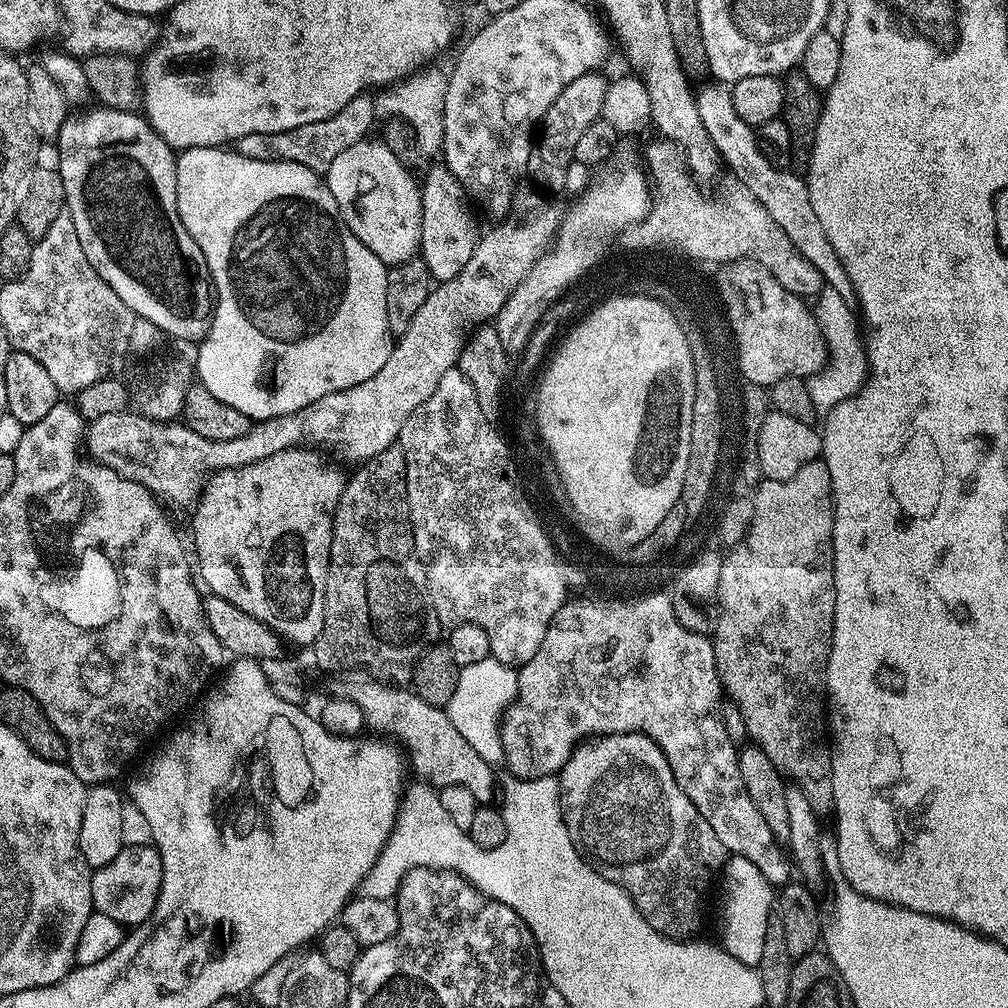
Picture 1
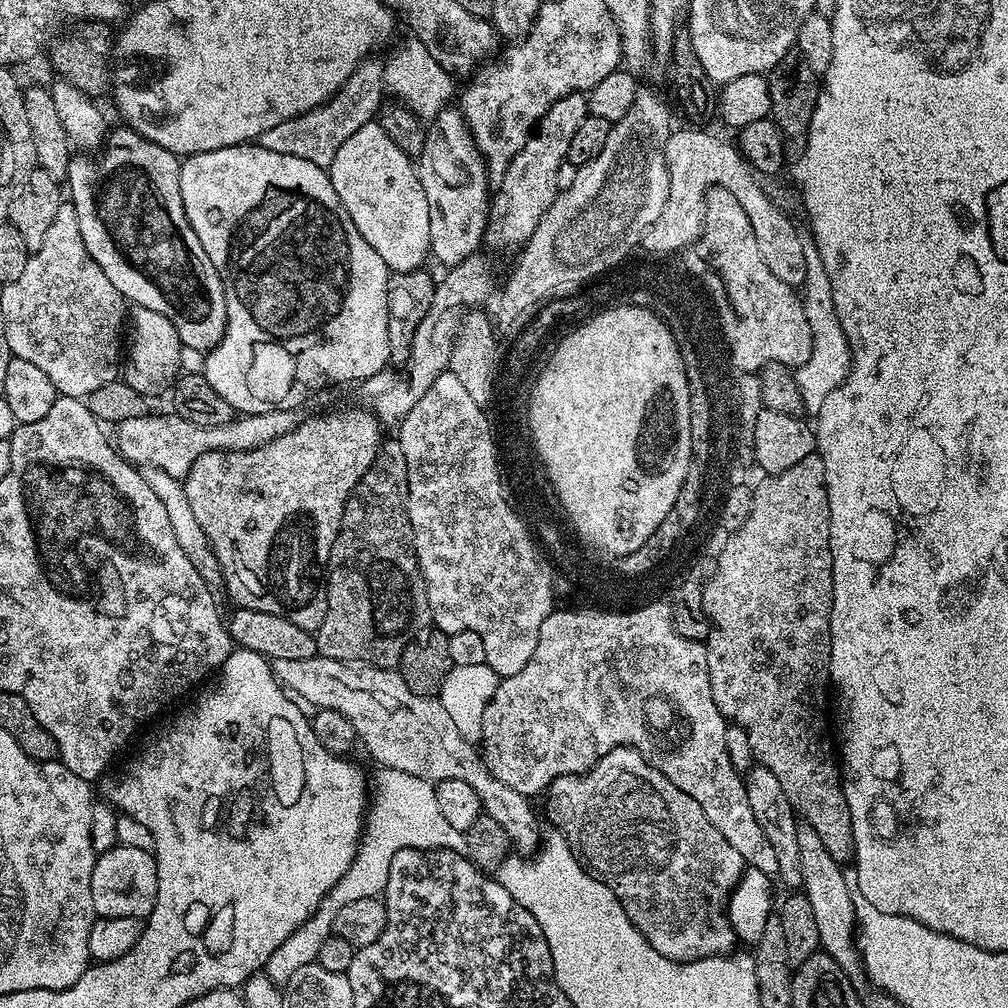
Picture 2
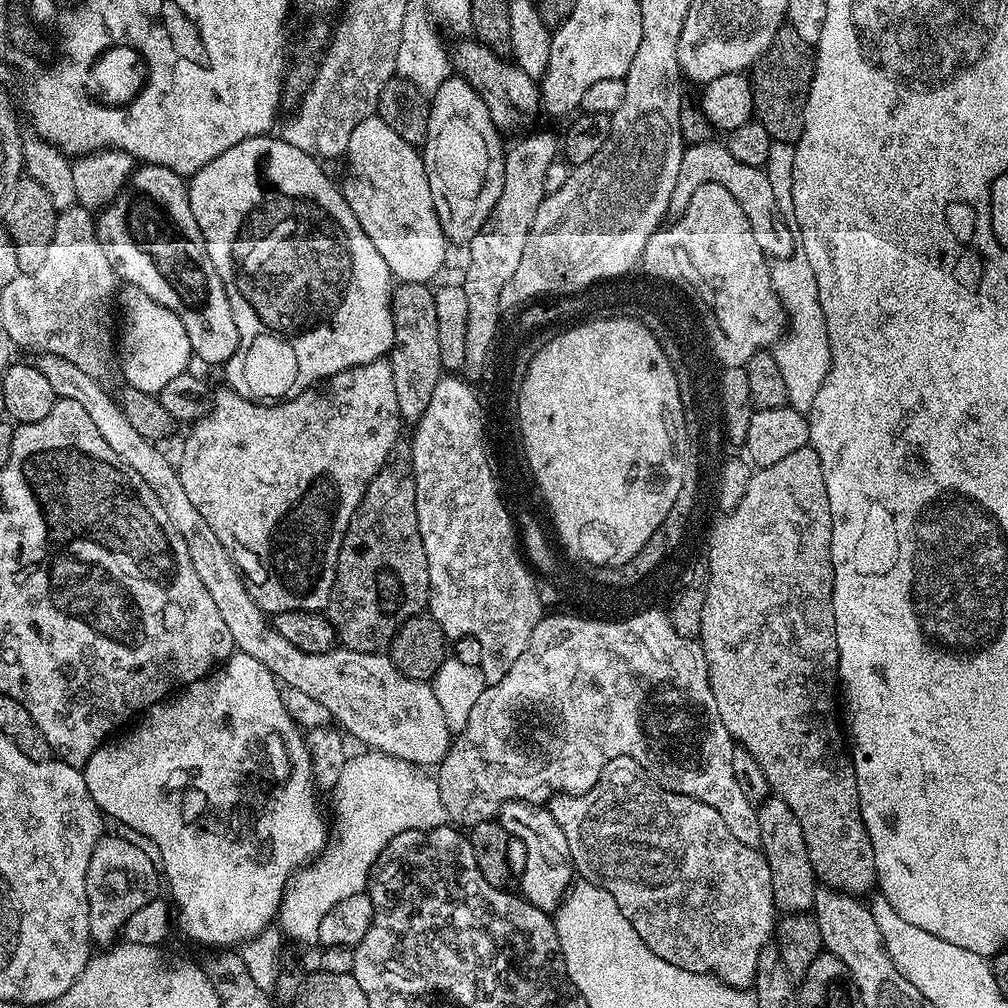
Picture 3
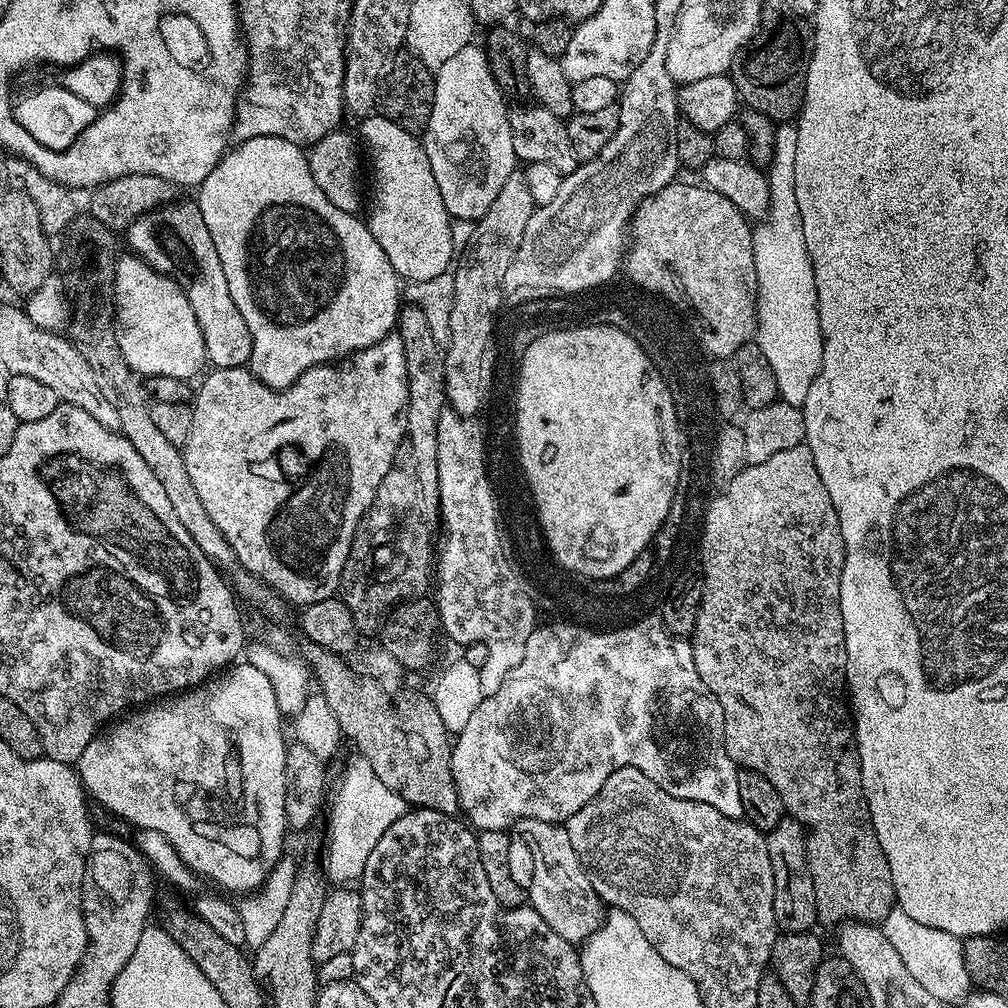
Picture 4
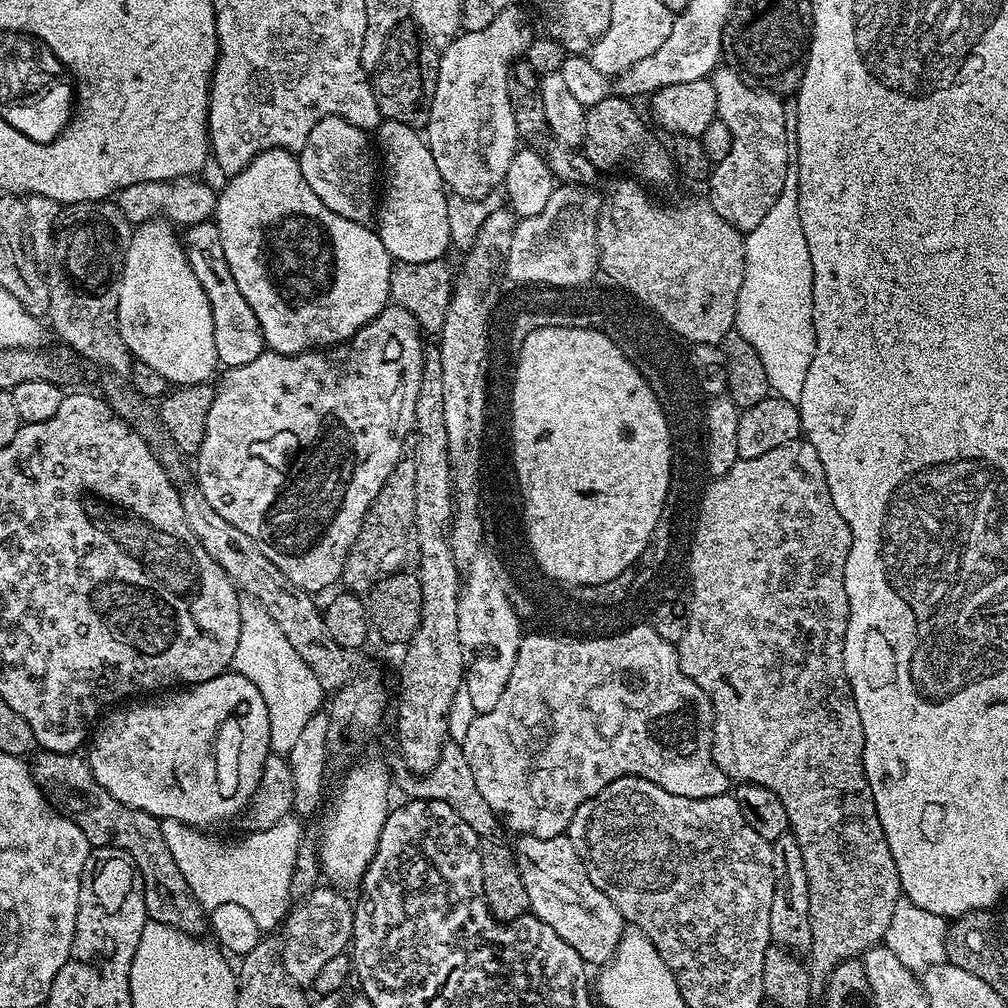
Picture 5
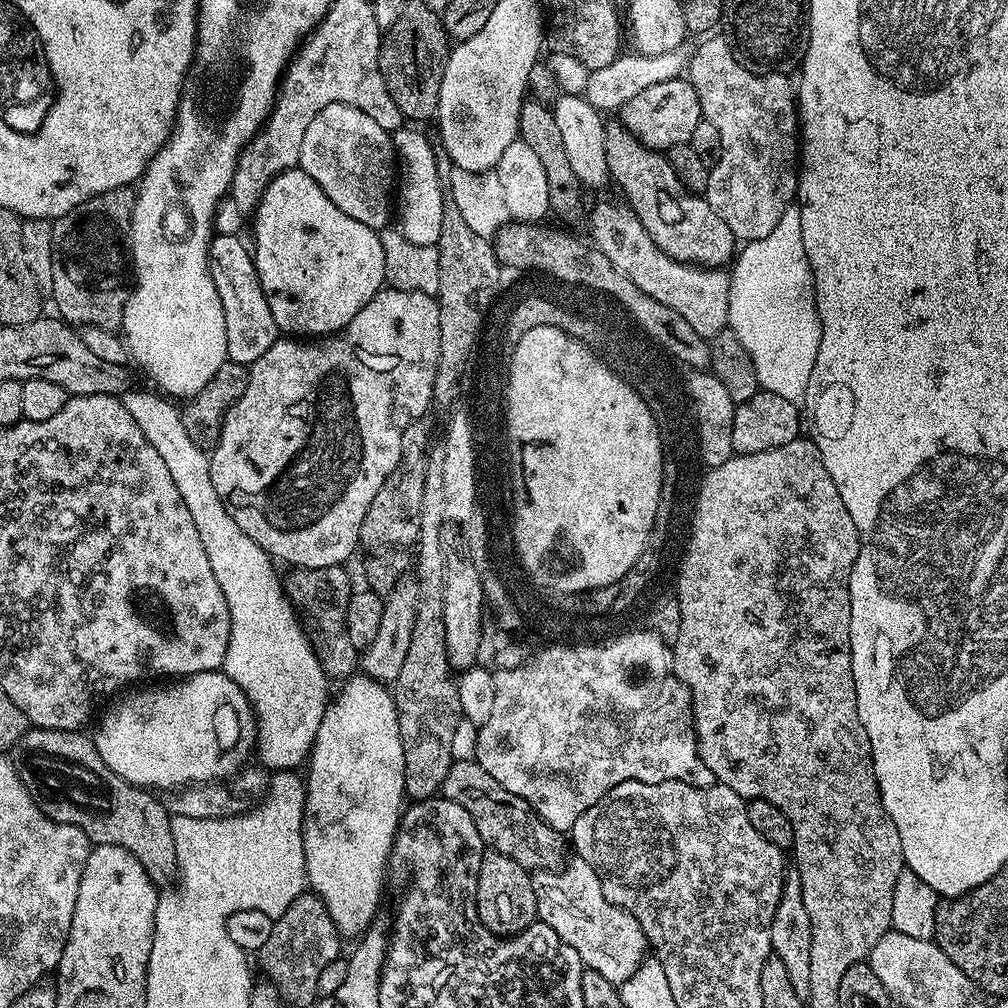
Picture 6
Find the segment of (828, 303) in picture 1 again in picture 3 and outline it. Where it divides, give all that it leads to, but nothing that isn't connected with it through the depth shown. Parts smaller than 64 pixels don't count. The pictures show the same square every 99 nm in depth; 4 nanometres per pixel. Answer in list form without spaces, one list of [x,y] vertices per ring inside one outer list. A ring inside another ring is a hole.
[[[802,254],[787,256],[785,260],[775,261],[771,265],[772,281],[780,301],[784,303],[784,313],[788,316],[788,326],[779,344],[775,345],[774,355],[778,362],[778,371],[786,382],[787,407],[808,413],[814,406],[814,398],[818,398],[818,390],[822,390],[822,382],[826,382],[826,374],[832,361],[830,338],[826,334],[826,318],[822,314],[822,302],[818,302],[818,281],[814,279],[814,270],[810,262]]]

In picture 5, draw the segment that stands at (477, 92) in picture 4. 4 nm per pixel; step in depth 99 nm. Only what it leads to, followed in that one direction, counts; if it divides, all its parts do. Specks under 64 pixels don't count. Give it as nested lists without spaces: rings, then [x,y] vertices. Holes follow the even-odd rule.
[[[513,6],[502,10],[502,14],[498,14],[490,26],[486,26],[486,30],[461,31],[439,53],[438,82],[434,90],[434,102],[430,106],[426,139],[430,154],[434,154],[434,162],[438,165],[438,174],[442,174],[444,179],[445,189],[452,196],[461,196],[464,200],[491,197],[491,192],[503,185],[518,147],[514,110],[510,110],[510,93],[506,90],[506,82],[513,63],[523,57],[534,39],[534,31],[518,8]]]

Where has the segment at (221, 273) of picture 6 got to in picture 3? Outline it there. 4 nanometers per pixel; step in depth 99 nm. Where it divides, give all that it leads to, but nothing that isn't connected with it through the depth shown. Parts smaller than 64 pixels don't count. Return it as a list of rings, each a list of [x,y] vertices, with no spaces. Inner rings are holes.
[[[157,164],[137,167],[115,199],[99,209],[94,221],[102,254],[117,277],[178,314],[197,361],[227,364],[240,345],[238,326],[234,326],[234,310],[230,310],[222,278],[206,254],[202,230],[194,222],[185,177]]]

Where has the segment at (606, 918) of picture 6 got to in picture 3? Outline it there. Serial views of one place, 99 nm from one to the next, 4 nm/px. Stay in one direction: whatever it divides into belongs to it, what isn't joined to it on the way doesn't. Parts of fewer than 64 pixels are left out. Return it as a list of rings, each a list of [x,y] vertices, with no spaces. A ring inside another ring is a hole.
[[[511,800],[502,805],[498,819],[509,837],[515,841],[508,845],[509,861],[516,865],[524,860],[524,865],[520,868],[519,891],[535,908],[540,908],[549,914],[555,913],[574,883],[572,855],[566,842],[566,834],[562,834],[562,826],[554,822],[552,813],[547,807],[527,804],[521,800]]]

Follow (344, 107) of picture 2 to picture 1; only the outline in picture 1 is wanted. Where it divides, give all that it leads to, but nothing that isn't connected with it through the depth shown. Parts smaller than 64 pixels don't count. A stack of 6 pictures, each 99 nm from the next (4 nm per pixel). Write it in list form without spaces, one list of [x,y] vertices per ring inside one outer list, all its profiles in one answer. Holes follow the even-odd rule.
[[[361,94],[352,99],[345,108],[338,110],[330,118],[322,122],[310,122],[306,126],[298,126],[294,130],[282,130],[270,134],[246,134],[246,138],[234,141],[235,151],[246,158],[259,160],[289,160],[298,162],[310,170],[324,174],[327,173],[330,162],[342,154],[342,150],[350,150],[354,142],[365,139],[372,128],[372,123],[377,123],[376,105],[373,97]]]

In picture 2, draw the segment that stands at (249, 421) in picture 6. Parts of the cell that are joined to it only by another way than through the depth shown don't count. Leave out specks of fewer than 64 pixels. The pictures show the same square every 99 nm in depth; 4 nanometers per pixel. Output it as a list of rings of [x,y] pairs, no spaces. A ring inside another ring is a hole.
[[[371,411],[364,412],[328,412],[325,416],[312,416],[301,419],[294,430],[274,438],[269,444],[263,444],[260,448],[251,448],[248,452],[207,452],[202,454],[190,466],[188,475],[182,483],[186,490],[186,498],[190,498],[190,510],[194,510],[194,518],[198,518],[198,526],[206,534],[208,543],[212,545],[214,554],[220,563],[220,571],[224,574],[223,587],[228,588],[228,596],[233,600],[233,605],[250,610],[258,610],[266,614],[278,614],[290,618],[294,626],[302,626],[302,630],[315,633],[322,626],[322,618],[326,618],[326,586],[328,578],[326,569],[330,558],[330,546],[334,546],[334,538],[340,529],[340,519],[344,513],[344,503],[350,498],[354,486],[370,470],[370,462],[374,462],[376,449],[382,443],[382,425]]]

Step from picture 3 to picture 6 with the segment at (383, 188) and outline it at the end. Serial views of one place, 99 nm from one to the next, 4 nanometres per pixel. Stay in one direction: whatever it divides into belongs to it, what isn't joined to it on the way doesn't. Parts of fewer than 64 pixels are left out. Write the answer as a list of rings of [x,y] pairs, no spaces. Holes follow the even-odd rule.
[[[401,126],[391,133],[392,151],[398,157],[398,203],[394,212],[400,215],[398,231],[415,244],[436,244],[442,234],[442,214],[446,188],[438,174],[434,144],[416,126]]]

